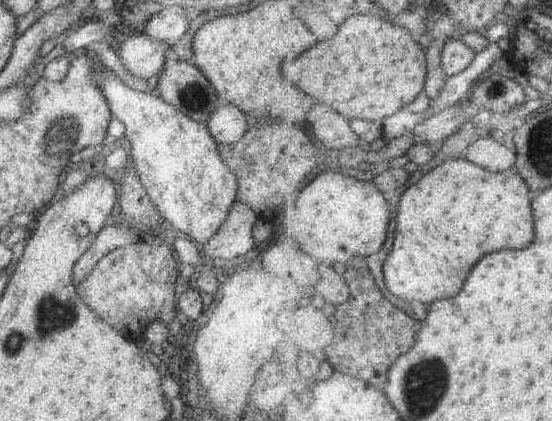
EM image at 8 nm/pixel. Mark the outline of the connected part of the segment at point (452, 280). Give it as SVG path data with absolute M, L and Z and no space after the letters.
M464 156L446 160L407 188L400 199L394 251L391 250L383 268L387 289L404 301L429 305L440 299L456 297L474 265L486 255L504 249L524 249L534 241L534 213L530 203L530 189L514 169L492 172Z

